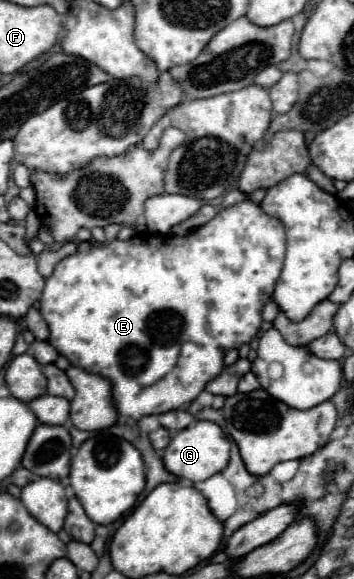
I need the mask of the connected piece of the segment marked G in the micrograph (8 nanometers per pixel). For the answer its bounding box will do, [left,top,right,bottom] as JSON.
[163,421,229,483]

